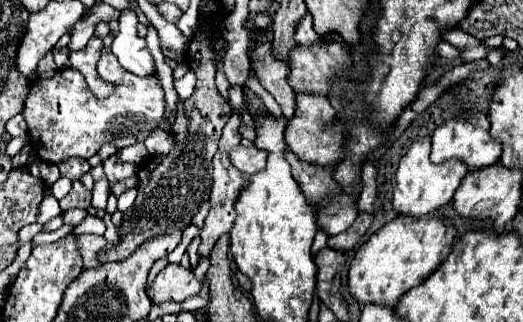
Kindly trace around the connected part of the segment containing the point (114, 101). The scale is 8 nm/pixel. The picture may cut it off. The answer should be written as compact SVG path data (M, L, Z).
M113 53L101 55L98 72L107 83L113 83L113 87L115 87L113 93L105 99L97 99L89 91L83 75L79 71L73 71L71 67L59 69L51 79L35 79L31 83L31 91L25 99L25 107L23 107L21 115L27 121L31 147L41 161L61 163L63 159L69 159L69 157L89 159L99 151L99 147L103 143L113 143L115 147L129 147L135 141L143 141L157 127L157 123L163 119L165 97L163 97L163 87L161 87L161 81L157 79L157 75L151 75L149 79L141 79L141 77L125 71Z

